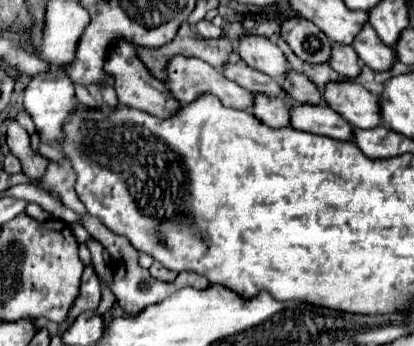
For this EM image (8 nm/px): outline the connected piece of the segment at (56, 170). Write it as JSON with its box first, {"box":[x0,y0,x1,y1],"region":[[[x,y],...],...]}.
{"box":[43,161,87,215],"region":[[[59,161],[59,163],[49,163],[47,173],[43,177],[43,189],[49,191],[57,191],[61,195],[63,205],[67,205],[69,209],[73,209],[79,215],[87,215],[83,203],[77,199],[75,191],[73,191],[73,183],[75,183],[75,175],[69,167],[69,161]]]}

